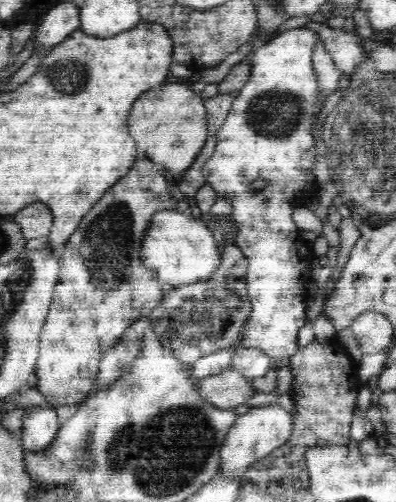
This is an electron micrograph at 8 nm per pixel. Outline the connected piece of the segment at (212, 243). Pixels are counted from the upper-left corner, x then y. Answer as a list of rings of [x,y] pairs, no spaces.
[[[160,211],[153,215],[153,224],[145,240],[148,266],[155,267],[160,280],[177,287],[207,280],[223,264],[221,246],[215,238],[217,232],[203,223],[199,216],[179,211]]]

